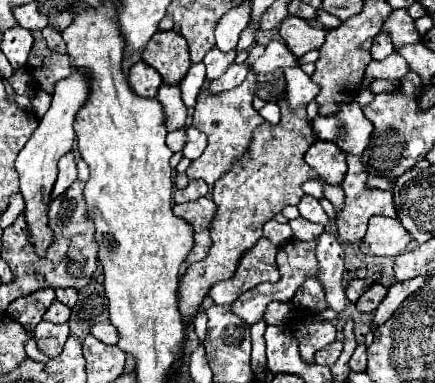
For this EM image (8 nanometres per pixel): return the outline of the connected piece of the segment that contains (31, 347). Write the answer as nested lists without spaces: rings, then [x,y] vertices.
[[[27,330],[27,332],[29,332],[29,342],[25,344],[27,356],[33,358],[33,360],[37,360],[37,362],[47,362],[47,356],[41,354],[41,350],[37,348],[37,342],[35,342],[35,334],[33,334],[33,330]]]

